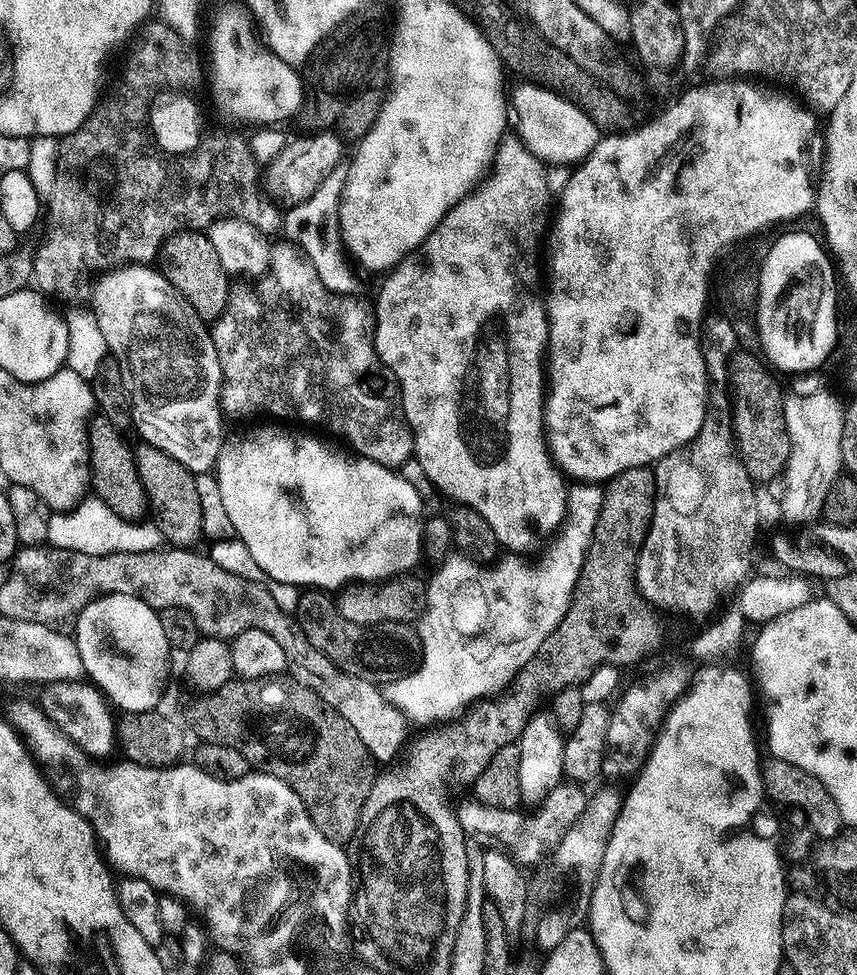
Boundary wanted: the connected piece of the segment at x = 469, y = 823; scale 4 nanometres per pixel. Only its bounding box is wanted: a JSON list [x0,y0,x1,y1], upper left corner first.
[458,782,588,866]

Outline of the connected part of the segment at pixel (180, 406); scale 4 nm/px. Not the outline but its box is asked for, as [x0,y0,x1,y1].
[90,264,226,474]

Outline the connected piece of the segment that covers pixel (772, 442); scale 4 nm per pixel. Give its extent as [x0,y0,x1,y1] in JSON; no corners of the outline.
[726,350,790,481]

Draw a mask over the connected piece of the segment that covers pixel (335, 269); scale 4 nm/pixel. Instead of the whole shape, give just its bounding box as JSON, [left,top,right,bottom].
[282,182,346,289]

